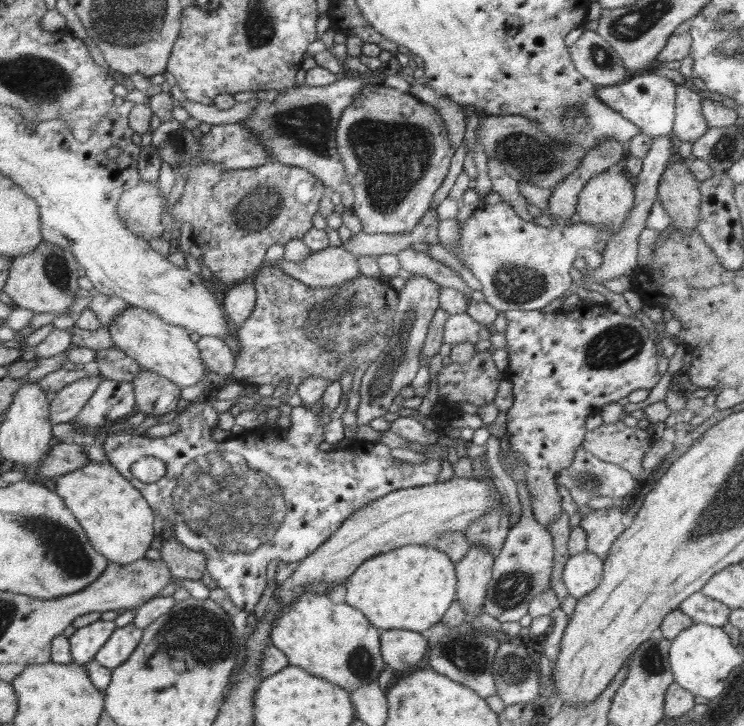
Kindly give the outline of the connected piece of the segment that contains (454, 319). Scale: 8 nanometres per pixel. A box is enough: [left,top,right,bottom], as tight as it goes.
[443,312,489,345]

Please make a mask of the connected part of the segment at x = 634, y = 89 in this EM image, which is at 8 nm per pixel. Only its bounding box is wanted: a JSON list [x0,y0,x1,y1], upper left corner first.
[596,72,676,138]

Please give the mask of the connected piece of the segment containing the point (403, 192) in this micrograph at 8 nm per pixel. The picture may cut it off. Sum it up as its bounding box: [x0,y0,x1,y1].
[336,82,455,235]

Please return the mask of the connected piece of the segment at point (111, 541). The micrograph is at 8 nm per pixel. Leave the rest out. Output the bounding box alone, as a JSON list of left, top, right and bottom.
[51,461,156,564]

